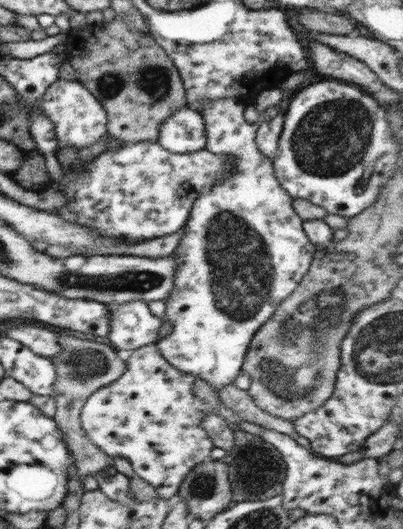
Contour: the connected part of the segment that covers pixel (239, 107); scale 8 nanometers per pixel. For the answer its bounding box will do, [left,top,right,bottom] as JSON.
[156,98,316,392]

